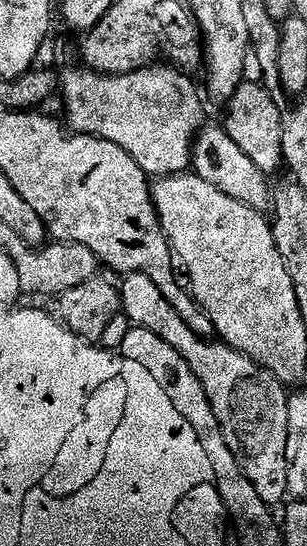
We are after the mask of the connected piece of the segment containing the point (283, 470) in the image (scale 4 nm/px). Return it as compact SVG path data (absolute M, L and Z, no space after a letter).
M128 274L122 281L122 313L126 314L132 327L140 326L143 329L148 329L149 332L156 333L167 344L171 344L188 362L189 368L193 370L194 376L197 376L197 380L201 382L201 386L205 390L205 396L208 397L209 404L212 405L213 415L216 417L225 444L230 452L233 452L237 464L243 469L243 475L251 481L257 496L261 496L263 503L268 508L275 508L275 505L282 498L288 497L289 488L289 468L286 462L287 441L289 440L288 387L276 374L269 372L264 366L258 366L253 359L237 352L226 342L205 338L193 328L189 328L189 324L185 324L185 320L181 320L177 308L173 308L173 304L169 300L165 300L161 288L157 288L157 284L153 284L149 275Z

